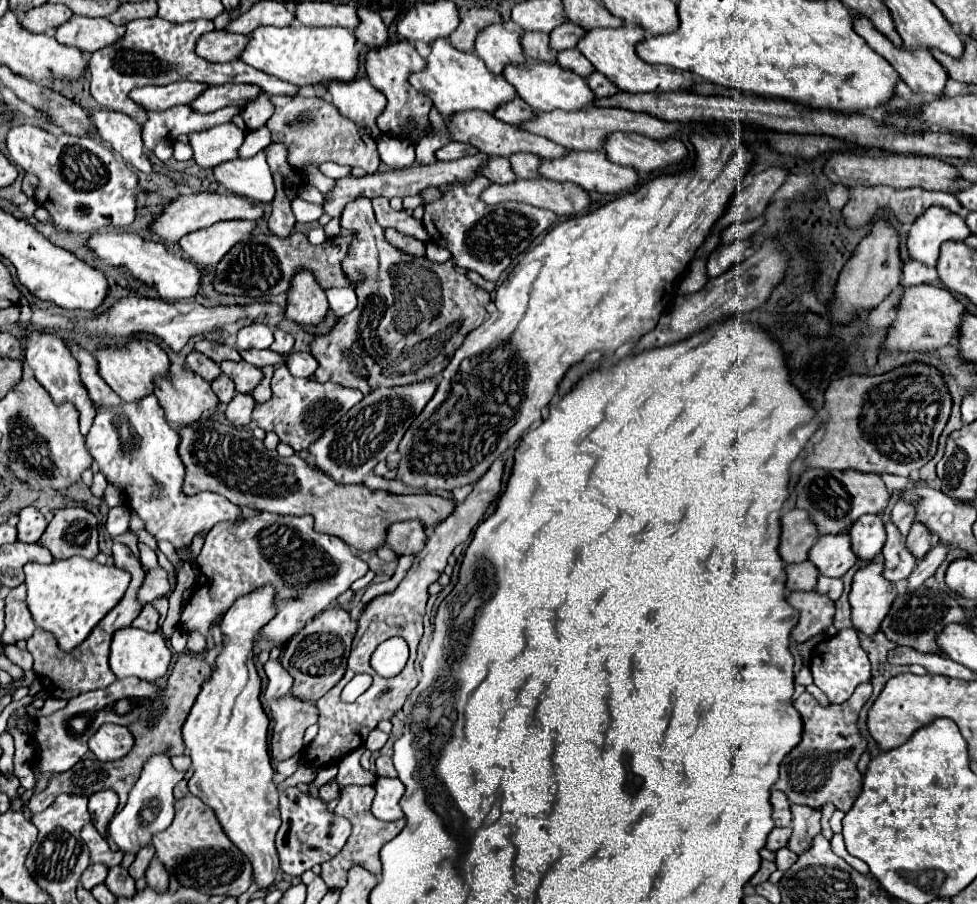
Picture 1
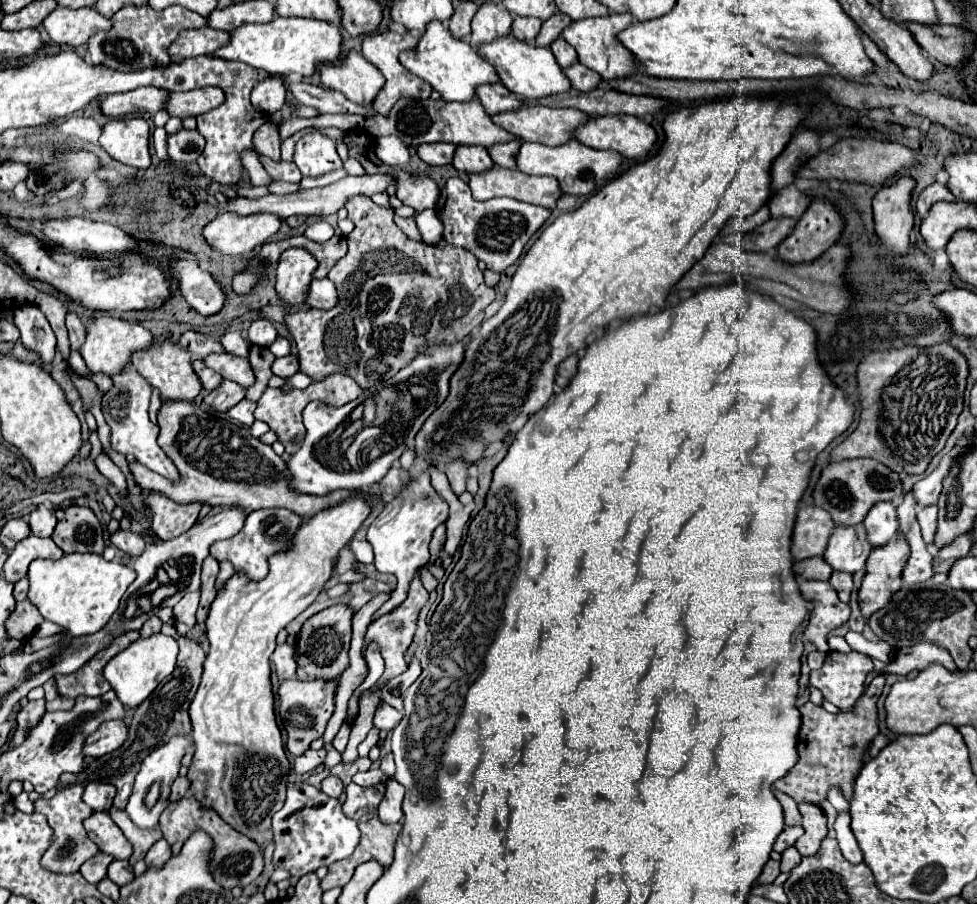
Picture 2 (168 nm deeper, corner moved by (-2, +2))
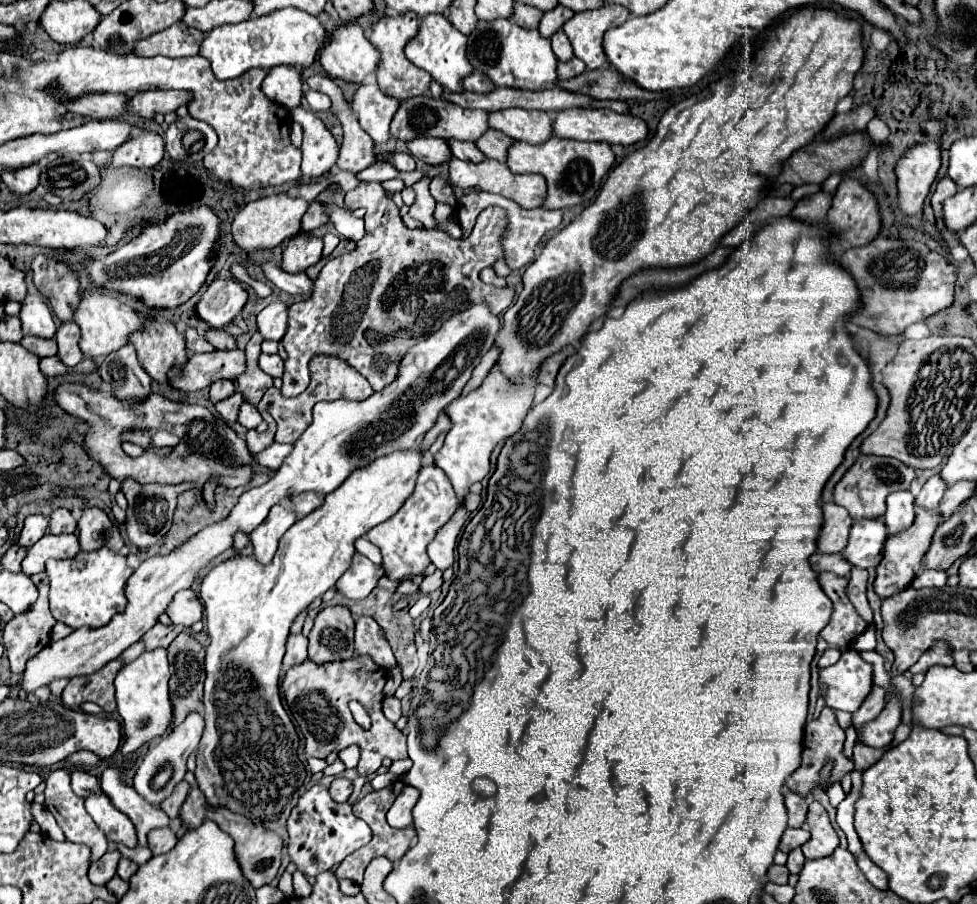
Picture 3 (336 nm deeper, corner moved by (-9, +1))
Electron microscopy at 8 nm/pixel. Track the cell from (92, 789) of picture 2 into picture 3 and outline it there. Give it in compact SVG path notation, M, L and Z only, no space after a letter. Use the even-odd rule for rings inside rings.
M73 770L73 772L71 772L71 790L73 790L77 796L87 798L87 794L89 794L91 790L99 790L99 788L101 788L101 786L99 786L99 780L97 780L95 776L91 776L91 774L83 772L83 770Z

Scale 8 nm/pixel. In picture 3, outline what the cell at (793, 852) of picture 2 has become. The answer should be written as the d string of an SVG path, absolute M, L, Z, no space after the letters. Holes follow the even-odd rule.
M795 848L789 852L789 860L787 860L787 868L791 874L799 874L801 868L803 868L803 862L805 862L805 856L801 852L801 848Z

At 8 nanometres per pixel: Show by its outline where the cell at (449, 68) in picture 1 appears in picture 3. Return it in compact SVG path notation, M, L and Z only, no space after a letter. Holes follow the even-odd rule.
M427 14L425 18L419 20L419 32L415 38L411 38L405 46L405 56L417 66L429 72L445 90L449 92L459 92L463 90L461 78L473 72L473 66L465 58L465 46L467 46L467 36L461 34L443 14Z

